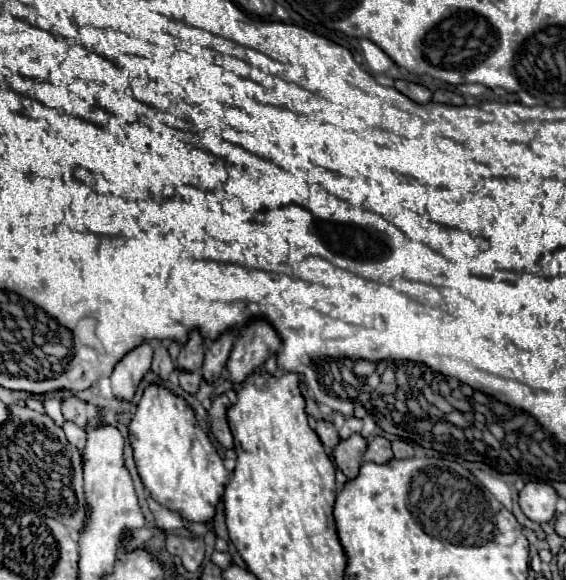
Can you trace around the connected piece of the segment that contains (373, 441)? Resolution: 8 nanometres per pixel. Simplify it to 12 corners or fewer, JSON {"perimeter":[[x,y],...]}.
{"perimeter":[[374,436],[364,460],[384,464],[392,460],[390,440]]}

